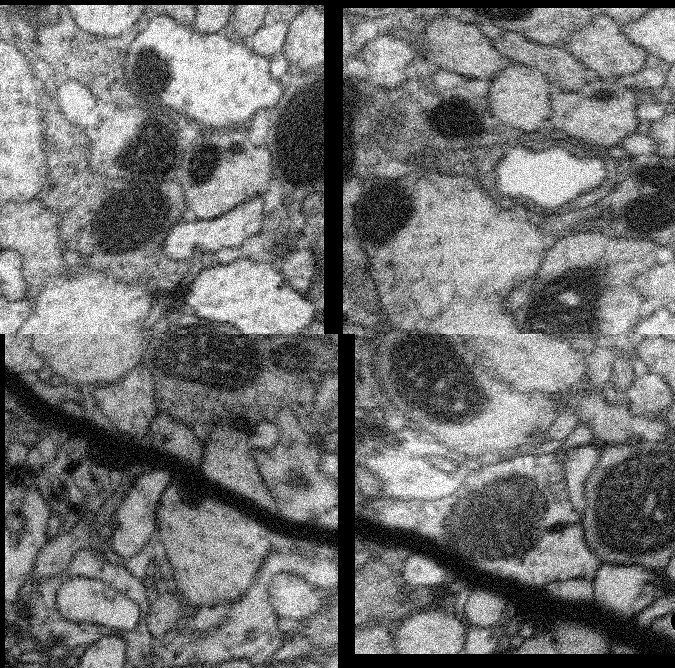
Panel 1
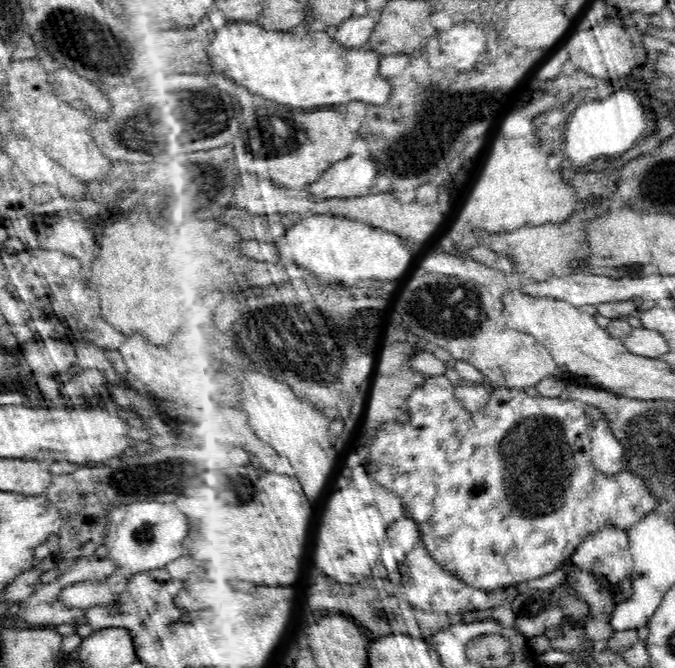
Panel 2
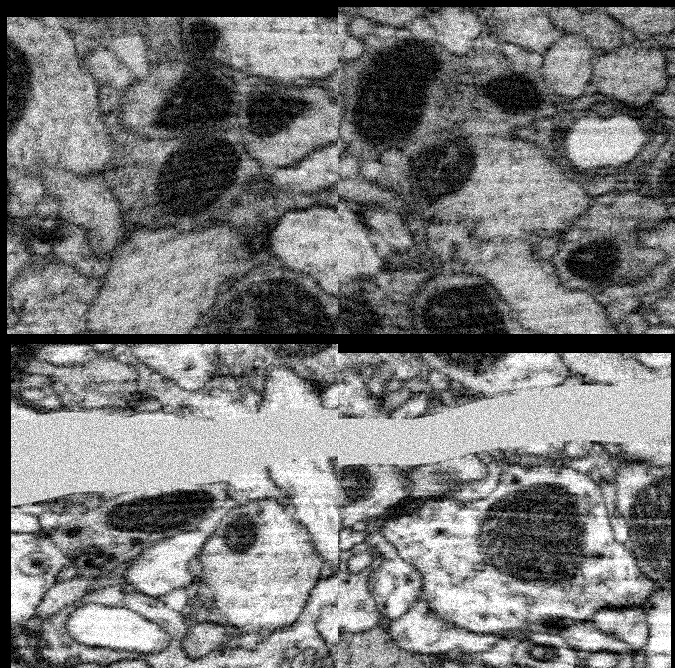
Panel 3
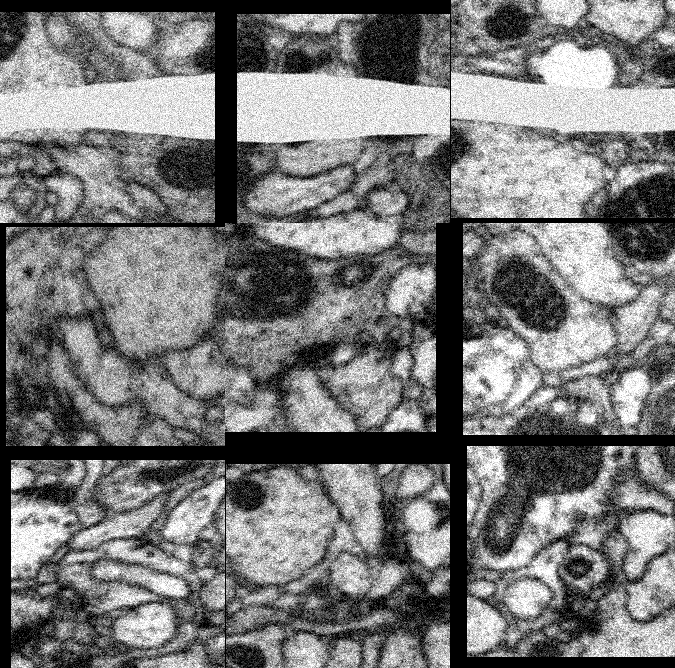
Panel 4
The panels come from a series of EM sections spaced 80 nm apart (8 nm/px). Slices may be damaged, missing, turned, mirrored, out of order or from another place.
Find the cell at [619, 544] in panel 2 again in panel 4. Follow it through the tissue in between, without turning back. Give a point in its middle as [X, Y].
[646, 534]

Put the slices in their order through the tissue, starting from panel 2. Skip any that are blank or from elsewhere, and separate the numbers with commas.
2, 3, 1, 4

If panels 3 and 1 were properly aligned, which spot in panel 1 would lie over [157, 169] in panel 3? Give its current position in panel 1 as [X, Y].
[95, 205]

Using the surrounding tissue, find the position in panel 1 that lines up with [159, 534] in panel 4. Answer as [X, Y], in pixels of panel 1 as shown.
[116, 544]

